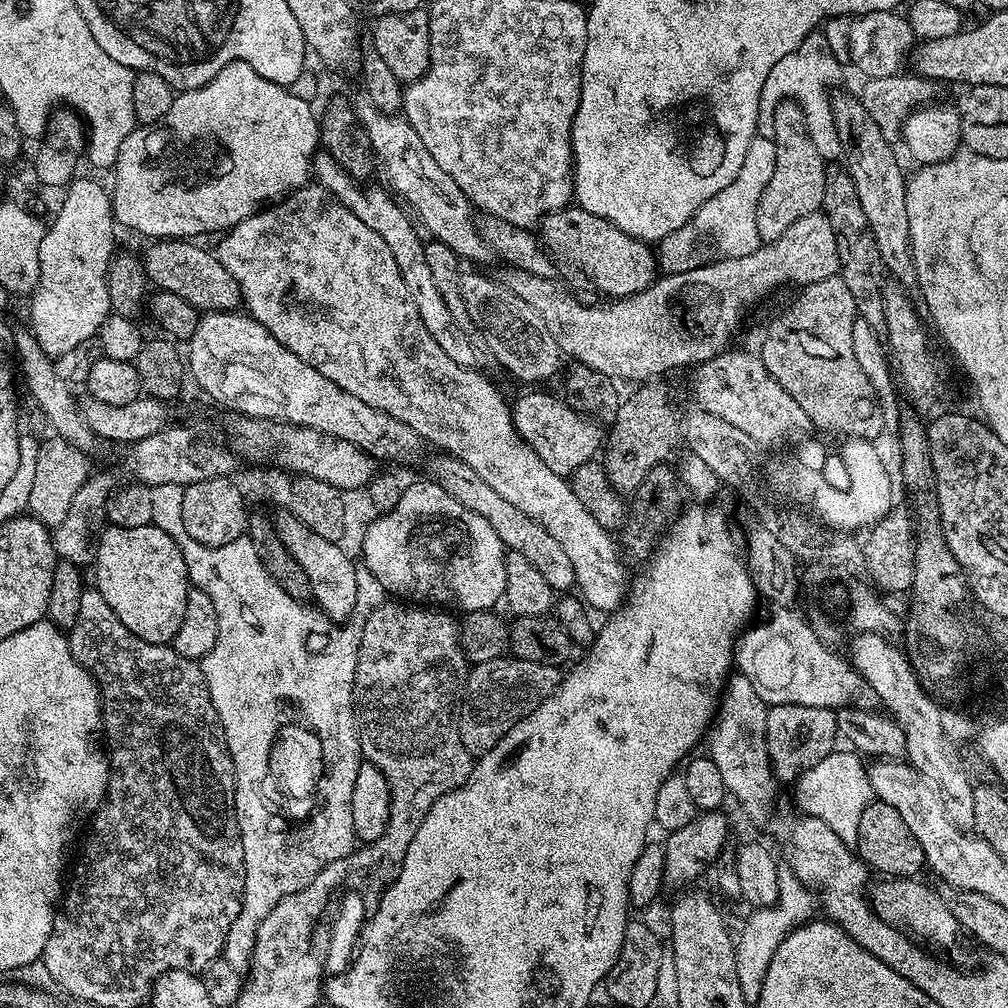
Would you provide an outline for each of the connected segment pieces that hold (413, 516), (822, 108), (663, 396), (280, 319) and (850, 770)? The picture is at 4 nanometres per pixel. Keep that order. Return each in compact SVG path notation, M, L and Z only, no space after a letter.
M427 482L428 484L408 484L403 489L398 504L390 509L389 512L377 515L376 521L369 526L364 532L364 560L363 567L368 569L369 576L378 578L380 588L388 591L392 598L399 598L404 602L411 602L416 606L435 606L440 610L453 610L457 608L457 613L466 612L487 612L497 607L504 598L506 590L506 562L504 561L506 549L502 538L498 538L498 534L494 534L494 530L490 526L490 522L486 522L486 518L478 518L478 514L474 514L470 510L466 510L466 506L462 506L462 502L458 502L454 498L450 498L450 494L446 494L446 490L442 490L442 486L435 482Z
M823 31L811 32L794 50L790 50L790 54L774 62L770 74L766 74L766 86L762 86L760 99L760 115L764 118L771 117L780 101L793 100L802 110L810 142L814 142L818 154L822 154L826 162L832 162L842 152L838 130L834 126L832 96L828 92L828 84L836 84L840 80L840 64L841 61L830 50L830 42L826 42Z
M658 380L639 385L636 392L621 401L615 418L610 422L610 434L604 446L604 468L611 485L621 494L631 494L645 480L652 468L663 463L682 438L682 416L672 396L667 381Z
M305 186L293 192L283 202L273 203L271 206L255 212L253 216L246 218L240 224L227 229L223 233L222 239L224 241L217 247L215 246L214 253L225 270L233 275L235 282L240 287L240 298L247 315L252 316L262 326L266 326L266 330L282 346L286 346L286 350L290 350L302 362L306 362L314 370L318 370L318 374L322 374L322 378L330 378L330 382L334 382L342 390L346 390L346 394L354 394L354 398L362 398L362 402L366 402L366 406L374 406L374 410L382 410L386 414L390 414L390 418L398 418L398 422L406 422L406 426L410 426L410 430L418 433L421 440L427 442L431 447L433 444L434 447L440 448L436 450L441 453L466 462L466 466L470 466L470 470L474 470L474 474L478 474L478 478L482 478L482 482L490 485L500 497L506 498L506 502L518 506L518 510L522 510L522 514L526 514L526 518L534 518L534 522L538 522L538 526L542 526L542 530L546 530L546 534L551 534L558 541L558 546L562 546L566 558L570 558L570 566L574 566L575 587L580 588L579 595L589 609L597 608L598 611L604 612L603 614L611 614L624 603L630 591L630 576L624 573L624 564L620 561L621 549L618 547L613 533L598 526L597 520L590 515L590 510L586 510L586 506L582 506L582 502L578 502L578 494L574 494L571 483L565 477L554 474L554 470L550 470L550 466L546 466L546 462L542 462L542 458L538 458L538 454L534 454L534 450L529 444L525 444L520 439L520 435L512 425L509 401L504 401L503 394L482 373L476 372L477 370L472 368L458 366L458 362L452 361L444 353L442 346L438 346L438 342L434 342L434 338L430 338L430 330L426 330L426 326L422 326L422 318L418 318L418 306L414 306L414 301L410 298L410 290L406 290L406 282L402 279L402 270L398 270L398 262L394 262L394 254L390 254L390 246L386 246L386 242L382 242L382 238L378 238L378 234L374 234L374 230L370 230L370 226L366 226L366 222L362 222L362 218L358 218L358 214L351 212L347 206L340 203L329 192L325 192L323 188Z
M832 751L826 758L822 758L822 762L814 762L810 770L799 776L794 784L796 804L803 815L826 822L826 826L830 826L830 830L834 830L834 834L838 834L844 844L852 846L858 838L858 822L862 819L862 810L866 810L874 797L868 777L869 765L855 751L840 751Z

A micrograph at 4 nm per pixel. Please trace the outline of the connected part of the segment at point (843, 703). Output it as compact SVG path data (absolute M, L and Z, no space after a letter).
M777 607L769 620L753 623L739 637L734 653L739 675L750 678L750 686L754 686L758 698L769 706L793 704L839 710L859 705L863 701L860 699L869 695L867 682L843 655L831 652L823 644L821 633L797 612Z

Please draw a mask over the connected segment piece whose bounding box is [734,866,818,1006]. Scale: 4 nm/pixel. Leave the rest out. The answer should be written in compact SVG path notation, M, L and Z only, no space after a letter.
M787 866L778 867L778 898L774 904L762 908L752 908L748 921L744 924L740 936L735 937L736 953L734 954L734 970L738 970L738 986L742 986L742 998L746 998L749 1006L758 1002L758 994L762 994L762 982L766 982L766 970L770 970L770 962L778 951L778 946L801 924L813 919L812 907L817 907L818 900L813 889L803 884L792 869Z

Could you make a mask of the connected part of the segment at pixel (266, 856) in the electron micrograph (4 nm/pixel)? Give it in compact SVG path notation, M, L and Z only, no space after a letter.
M163 484L152 489L152 523L162 530L166 530L170 534L170 538L174 538L174 542L178 542L178 550L182 550L182 558L186 562L189 585L202 590L202 594L209 596L210 602L214 602L214 610L218 614L216 641L210 654L206 654L203 660L199 661L199 666L204 671L206 686L210 690L214 710L220 719L236 775L236 817L240 827L242 854L244 855L244 901L240 907L238 918L234 918L234 922L224 939L222 959L234 964L236 969L244 974L252 967L252 948L256 941L256 928L266 918L266 914L270 914L270 910L274 910L274 906L278 906L278 902L282 902L282 898L302 890L327 864L349 855L350 848L347 848L347 844L350 836L350 794L354 794L354 778L358 778L358 770L362 763L360 729L356 722L354 707L356 648L352 646L340 648L339 642L332 640L330 633L324 632L325 617L318 614L315 607L290 598L290 594L286 594L286 590L282 590L280 583L274 578L270 578L270 574L266 574L266 570L254 550L254 542L247 534L234 538L234 542L226 542L226 546L202 546L202 542L194 542L194 538L190 538L186 526L182 526L183 493L184 488L179 484Z

